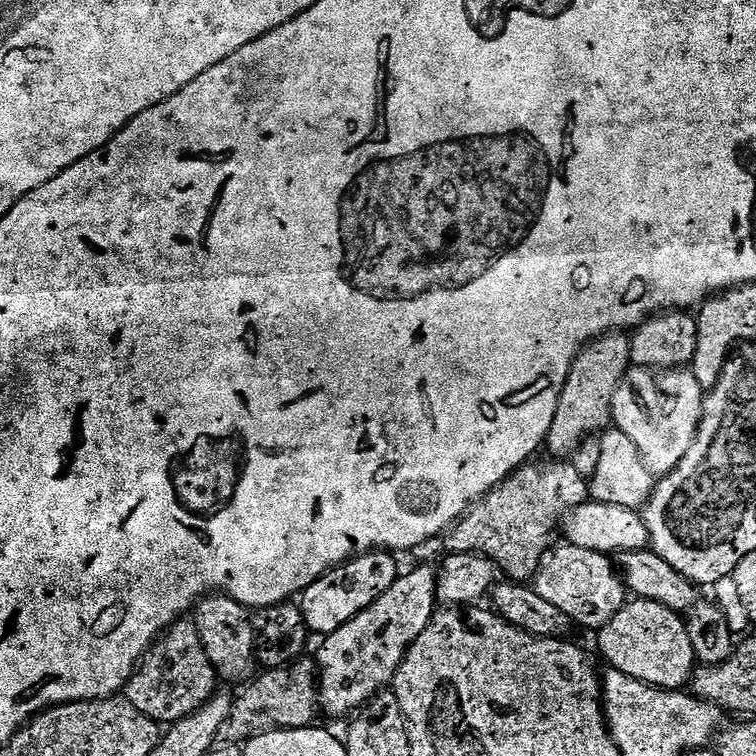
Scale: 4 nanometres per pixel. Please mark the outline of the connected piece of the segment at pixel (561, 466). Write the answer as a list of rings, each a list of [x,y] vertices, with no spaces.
[[[536,463],[523,464],[453,523],[442,540],[449,553],[477,552],[492,561],[503,575],[505,572],[509,581],[533,579],[542,558],[553,547],[552,531],[557,531],[562,517],[590,500],[589,481],[574,470],[572,463]]]

